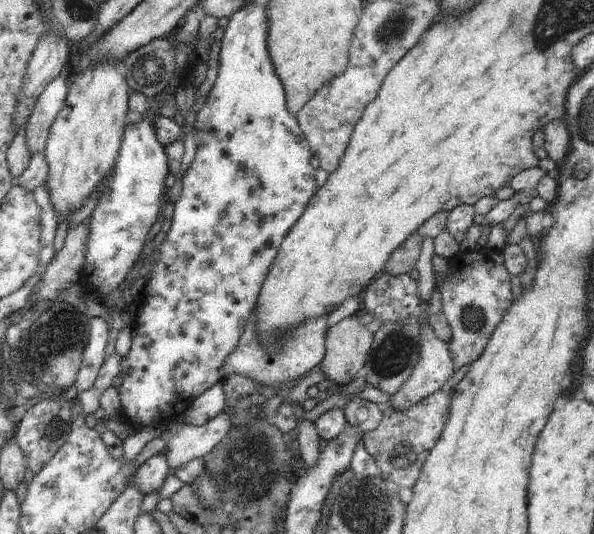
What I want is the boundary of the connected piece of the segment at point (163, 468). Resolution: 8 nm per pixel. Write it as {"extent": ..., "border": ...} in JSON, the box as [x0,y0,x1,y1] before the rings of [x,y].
{"extent":[130,454,169,495],"border":[[[155,454],[142,463],[137,468],[130,483],[144,495],[161,490],[161,486],[169,475],[169,464],[166,456],[160,454]]]}

